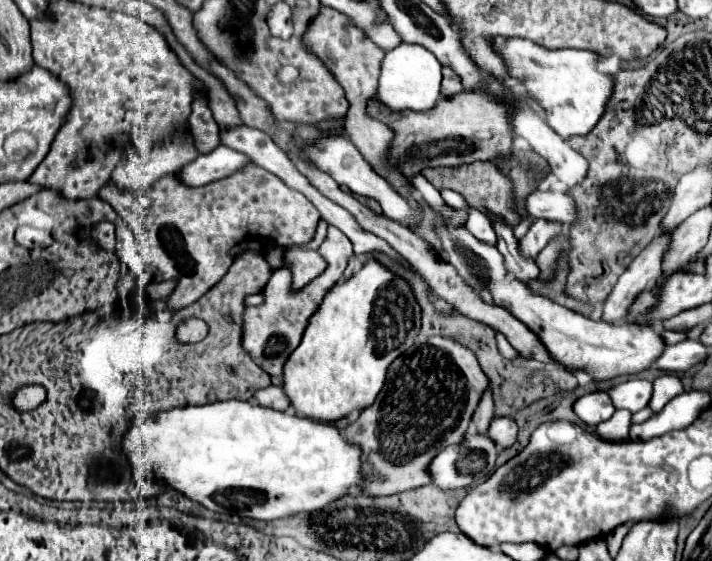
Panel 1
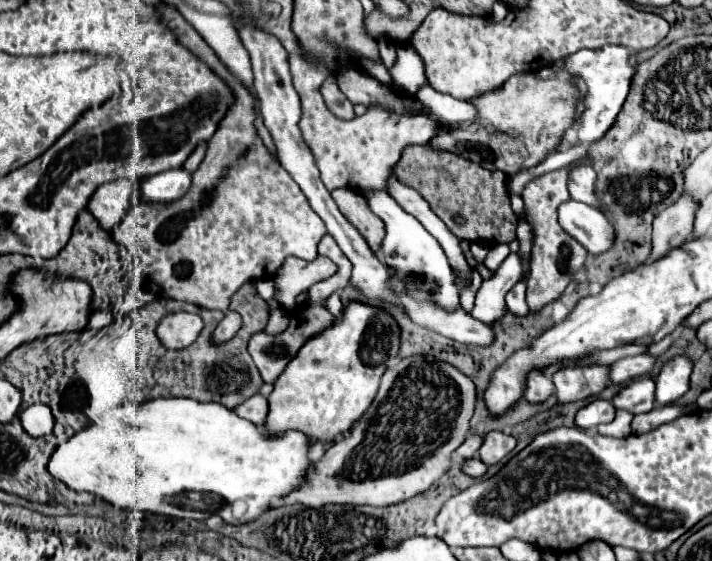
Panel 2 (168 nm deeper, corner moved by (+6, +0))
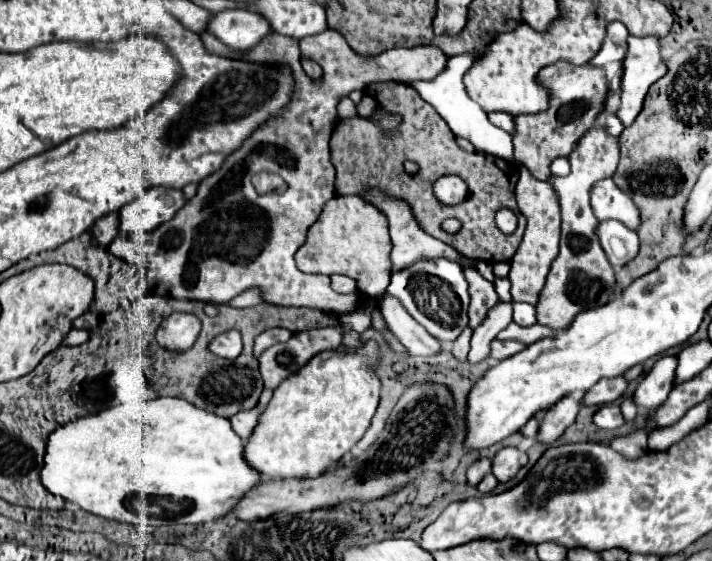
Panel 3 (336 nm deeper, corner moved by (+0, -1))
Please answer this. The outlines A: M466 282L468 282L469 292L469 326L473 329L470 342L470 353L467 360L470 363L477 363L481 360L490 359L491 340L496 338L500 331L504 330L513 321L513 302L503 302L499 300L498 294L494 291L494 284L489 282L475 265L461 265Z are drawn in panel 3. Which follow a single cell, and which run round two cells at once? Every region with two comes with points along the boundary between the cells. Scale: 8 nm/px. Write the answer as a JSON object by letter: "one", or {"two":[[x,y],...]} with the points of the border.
{"A":{"two":[[499,301],[486,312],[473,329]]}}

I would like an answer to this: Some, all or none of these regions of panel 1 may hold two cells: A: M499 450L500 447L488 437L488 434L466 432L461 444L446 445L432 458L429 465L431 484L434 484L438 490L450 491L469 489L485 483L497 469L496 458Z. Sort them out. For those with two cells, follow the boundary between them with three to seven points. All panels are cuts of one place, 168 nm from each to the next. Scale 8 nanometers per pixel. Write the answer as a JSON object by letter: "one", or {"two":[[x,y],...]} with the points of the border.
{"A":"one"}

